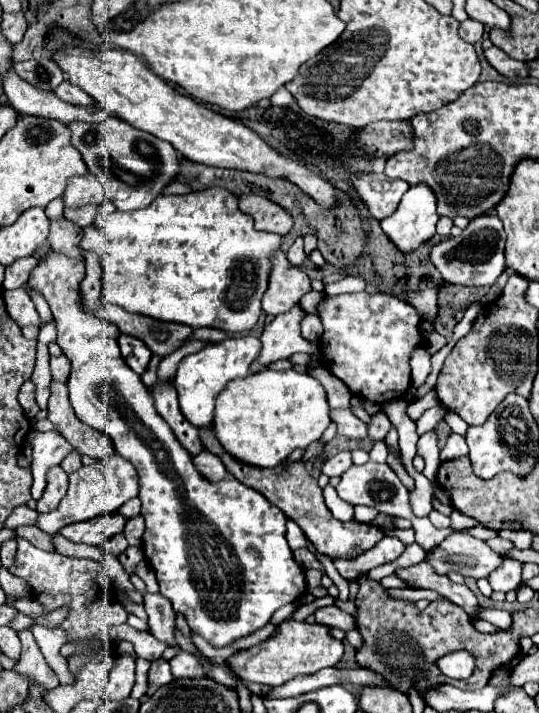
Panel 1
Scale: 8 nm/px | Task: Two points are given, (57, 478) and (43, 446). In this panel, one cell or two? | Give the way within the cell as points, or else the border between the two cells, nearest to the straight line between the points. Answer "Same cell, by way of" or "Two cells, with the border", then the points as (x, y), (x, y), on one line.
Two cells, with the border (38, 501), (40, 500), (40, 498), (42, 498), (44, 490), (47, 486), (47, 473), (52, 468), (60, 466)

